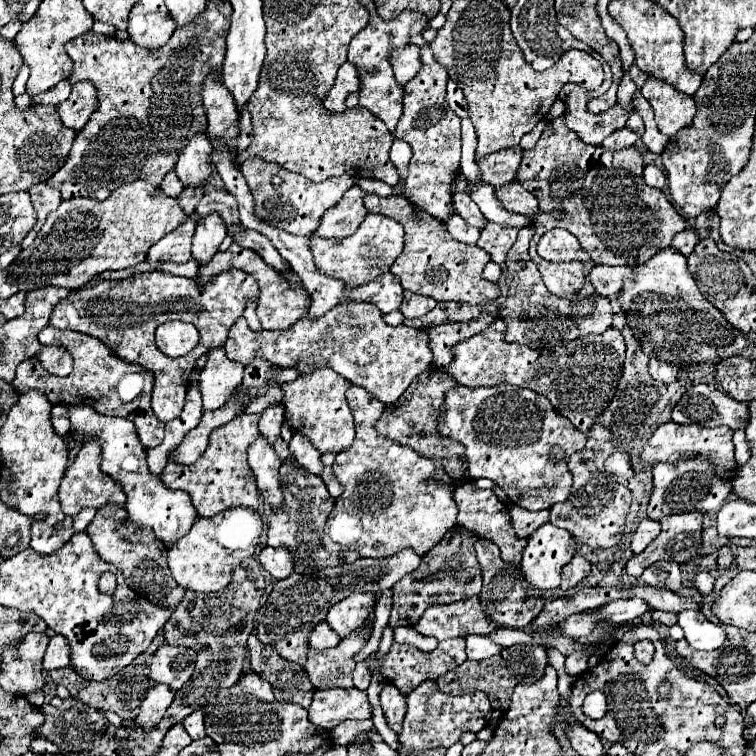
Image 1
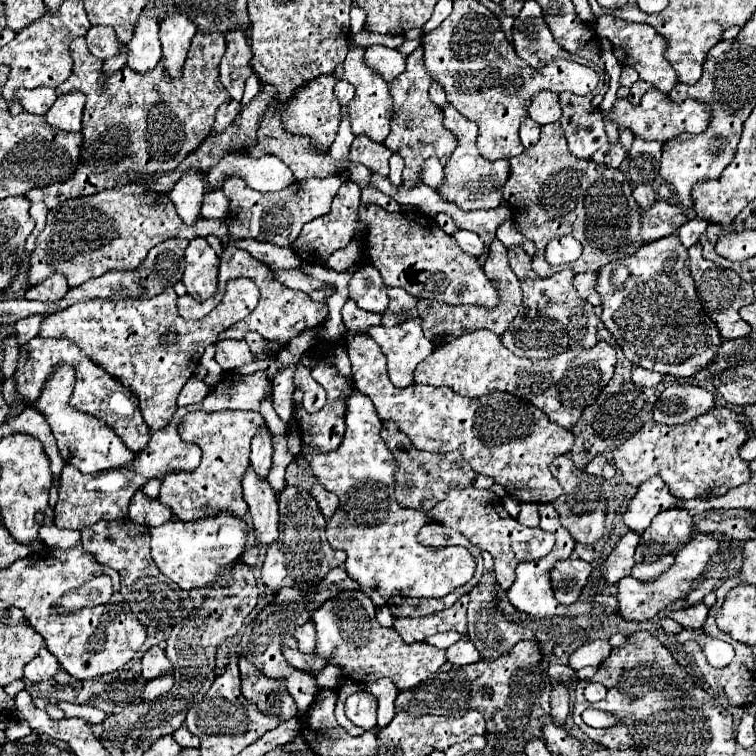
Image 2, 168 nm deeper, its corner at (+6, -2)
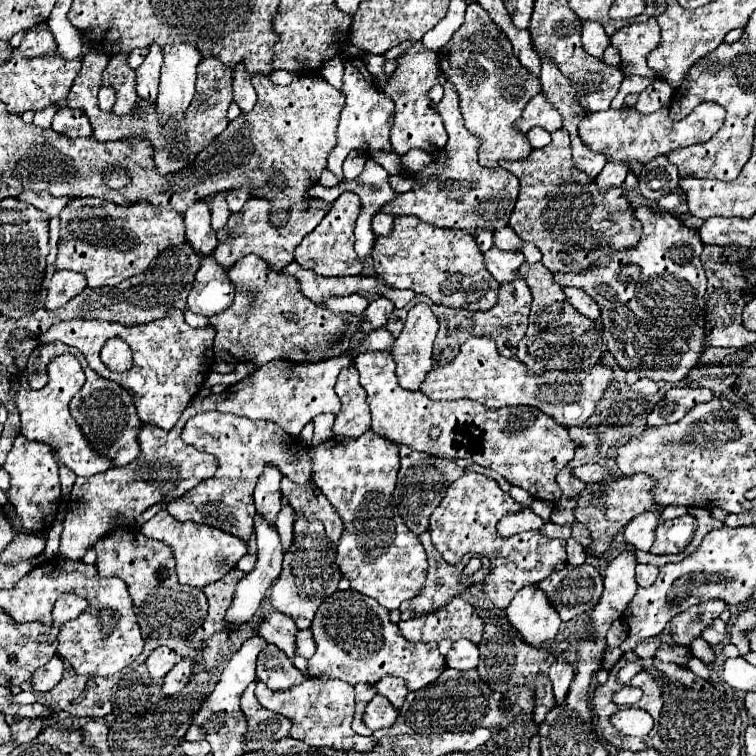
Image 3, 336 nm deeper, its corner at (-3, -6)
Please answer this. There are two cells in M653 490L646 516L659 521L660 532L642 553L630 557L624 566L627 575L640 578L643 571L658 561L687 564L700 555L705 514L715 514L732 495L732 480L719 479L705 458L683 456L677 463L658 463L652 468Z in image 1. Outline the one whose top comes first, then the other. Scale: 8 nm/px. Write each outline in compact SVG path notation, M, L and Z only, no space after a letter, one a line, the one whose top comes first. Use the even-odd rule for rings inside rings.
M683 456L677 463L658 463L652 468L653 490L646 516L660 521L667 515L700 511L715 514L732 495L732 480L719 479L705 458L689 458Z
M690 511L667 515L659 521L660 532L642 553L630 557L624 566L627 575L640 578L643 571L658 561L674 561L679 564L687 564L689 561L700 555L702 548L702 525L705 513L700 511Z

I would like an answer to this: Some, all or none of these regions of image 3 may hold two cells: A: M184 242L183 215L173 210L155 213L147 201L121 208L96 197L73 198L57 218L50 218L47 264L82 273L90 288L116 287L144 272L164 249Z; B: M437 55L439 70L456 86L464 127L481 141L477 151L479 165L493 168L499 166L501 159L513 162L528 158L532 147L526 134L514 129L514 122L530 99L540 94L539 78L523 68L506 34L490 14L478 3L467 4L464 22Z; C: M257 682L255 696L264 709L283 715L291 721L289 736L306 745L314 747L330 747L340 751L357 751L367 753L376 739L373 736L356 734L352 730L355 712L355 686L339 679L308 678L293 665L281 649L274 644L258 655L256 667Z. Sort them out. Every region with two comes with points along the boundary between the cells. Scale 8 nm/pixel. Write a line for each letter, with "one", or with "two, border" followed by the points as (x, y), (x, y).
A: two, border (57, 217), (60, 230), (55, 264)
B: one
C: two, border (309, 678), (289, 689), (280, 691), (271, 690), (261, 680), (257, 680)

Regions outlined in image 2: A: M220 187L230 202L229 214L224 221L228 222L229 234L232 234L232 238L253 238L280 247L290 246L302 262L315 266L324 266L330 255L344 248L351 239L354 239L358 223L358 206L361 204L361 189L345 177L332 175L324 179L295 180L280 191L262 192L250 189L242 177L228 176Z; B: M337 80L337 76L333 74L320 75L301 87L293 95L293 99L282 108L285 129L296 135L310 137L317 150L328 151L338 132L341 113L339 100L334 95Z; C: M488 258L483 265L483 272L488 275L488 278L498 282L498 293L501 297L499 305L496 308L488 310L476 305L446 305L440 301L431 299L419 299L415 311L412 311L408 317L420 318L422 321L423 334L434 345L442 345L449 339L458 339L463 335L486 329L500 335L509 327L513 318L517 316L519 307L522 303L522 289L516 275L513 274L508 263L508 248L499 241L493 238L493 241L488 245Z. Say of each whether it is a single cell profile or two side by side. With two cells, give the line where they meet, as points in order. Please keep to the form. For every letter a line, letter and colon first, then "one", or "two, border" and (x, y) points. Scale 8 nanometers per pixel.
A: two, border (345, 178), (332, 198), (328, 211), (310, 220), (300, 230), (290, 246)
B: one
C: one

